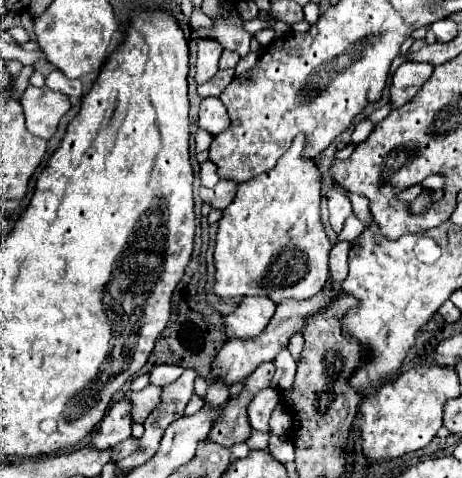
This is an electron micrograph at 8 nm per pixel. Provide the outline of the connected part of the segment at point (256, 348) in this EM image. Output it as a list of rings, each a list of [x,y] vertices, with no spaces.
[[[319,292],[315,294],[311,300],[283,300],[281,304],[277,304],[277,310],[275,310],[275,316],[271,318],[269,326],[255,338],[231,338],[221,350],[219,354],[215,356],[213,360],[213,374],[215,374],[215,382],[217,380],[223,380],[227,386],[239,382],[239,380],[245,380],[259,364],[263,362],[271,362],[275,360],[277,352],[287,346],[289,342],[289,336],[295,332],[295,330],[301,330],[303,328],[303,320],[305,316],[311,316],[315,314],[315,310],[323,310],[323,306],[327,306],[327,302],[331,302],[331,298],[335,298],[337,292]]]

